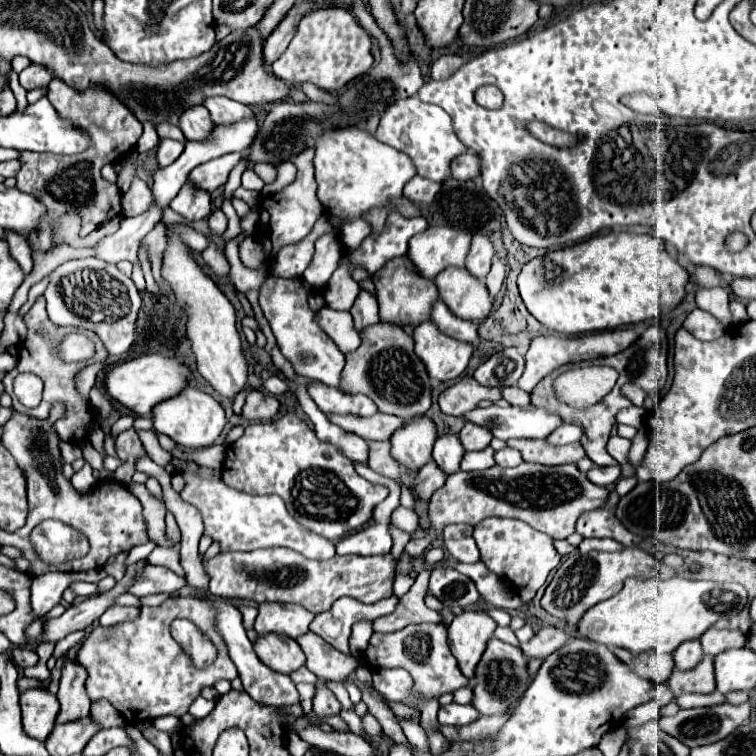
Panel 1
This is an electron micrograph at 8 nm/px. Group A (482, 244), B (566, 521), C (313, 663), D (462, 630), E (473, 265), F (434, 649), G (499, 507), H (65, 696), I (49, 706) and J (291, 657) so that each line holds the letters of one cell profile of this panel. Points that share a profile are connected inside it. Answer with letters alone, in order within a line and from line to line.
A E
B G
C
D
F
H
I
J

